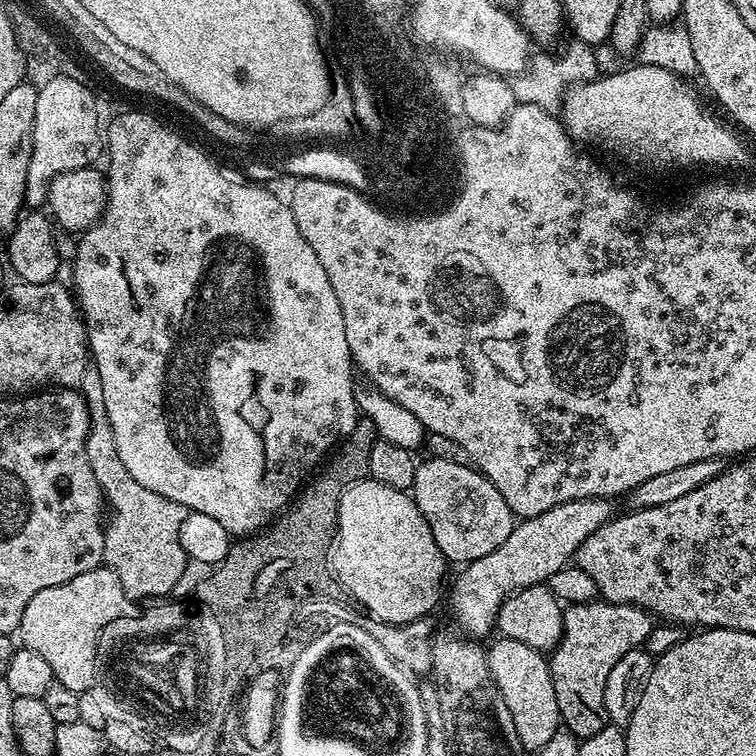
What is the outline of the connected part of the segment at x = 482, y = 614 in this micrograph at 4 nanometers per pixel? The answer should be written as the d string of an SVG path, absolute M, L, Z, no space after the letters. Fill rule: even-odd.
M602 496L562 502L562 506L546 510L546 514L521 519L513 527L510 538L506 538L494 554L463 565L461 572L464 573L452 588L452 616L461 628L459 631L472 638L481 638L493 631L502 602L523 588L547 585L548 579L558 574L558 570L569 567L578 546L582 546L594 530L613 519L612 504L611 499Z

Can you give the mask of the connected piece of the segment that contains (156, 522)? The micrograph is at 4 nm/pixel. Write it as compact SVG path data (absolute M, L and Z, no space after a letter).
M92 374L84 377L82 385L84 399L88 401L90 430L86 438L86 458L90 462L90 470L94 470L94 478L104 492L106 508L110 515L104 530L104 564L118 574L118 582L122 582L122 590L129 601L139 602L148 593L154 597L167 597L174 590L174 584L182 577L182 572L189 562L188 555L182 550L180 531L182 522L189 511L178 502L170 502L170 498L162 498L162 494L154 494L154 490L146 490L122 466L122 458L118 458L118 446L114 446L114 430L110 426L110 418L106 418L106 402L102 402L102 382Z

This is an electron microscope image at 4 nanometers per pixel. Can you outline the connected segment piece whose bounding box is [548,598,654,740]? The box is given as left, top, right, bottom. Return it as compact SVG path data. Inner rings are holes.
M597 598L590 604L569 604L564 608L564 629L557 648L552 649L548 669L558 698L560 723L580 740L609 727L606 714L606 678L614 662L631 648L639 648L654 627L654 617L632 604L610 604Z

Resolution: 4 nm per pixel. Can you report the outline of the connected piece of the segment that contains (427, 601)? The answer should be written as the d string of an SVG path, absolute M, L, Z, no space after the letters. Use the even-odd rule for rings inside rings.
M371 478L359 480L345 490L340 499L340 509L337 514L337 526L334 551L331 553L331 567L339 581L341 589L348 592L365 608L369 617L382 621L384 624L409 624L415 620L423 620L436 608L436 603L440 600L440 587L444 584L444 567L446 561L442 550L438 550L438 542L434 542L434 534L430 534L430 526L426 518L422 518L422 510L418 510L416 501L412 499L408 492L399 492L394 490L394 486L386 486L382 482Z

